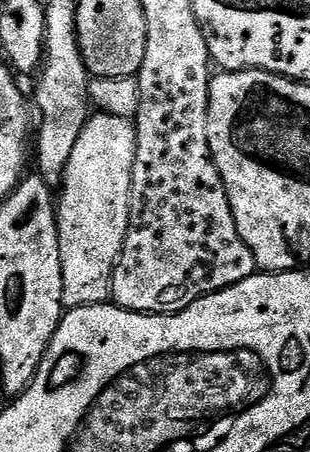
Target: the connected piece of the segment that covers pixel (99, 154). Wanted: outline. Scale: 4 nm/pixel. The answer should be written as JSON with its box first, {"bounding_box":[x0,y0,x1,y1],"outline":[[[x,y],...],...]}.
{"bounding_box":[57,113,136,308],"outline":[[[104,113],[90,114],[83,133],[79,133],[79,141],[75,141],[57,203],[66,308],[110,302],[113,271],[117,268],[117,258],[121,255],[129,228],[131,173],[136,148],[134,120]]]}

